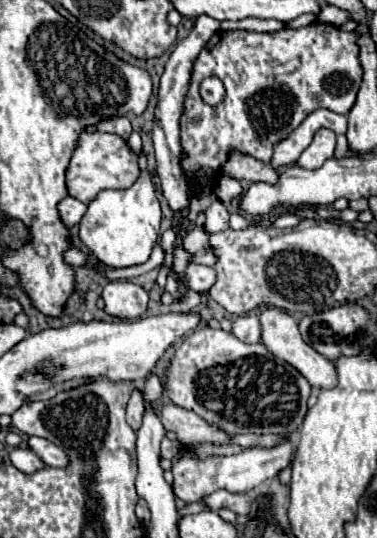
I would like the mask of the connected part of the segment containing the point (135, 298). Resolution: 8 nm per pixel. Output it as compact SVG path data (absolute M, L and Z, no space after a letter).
M110 281L102 291L102 299L106 301L104 311L120 319L136 319L148 305L148 293L130 281Z

